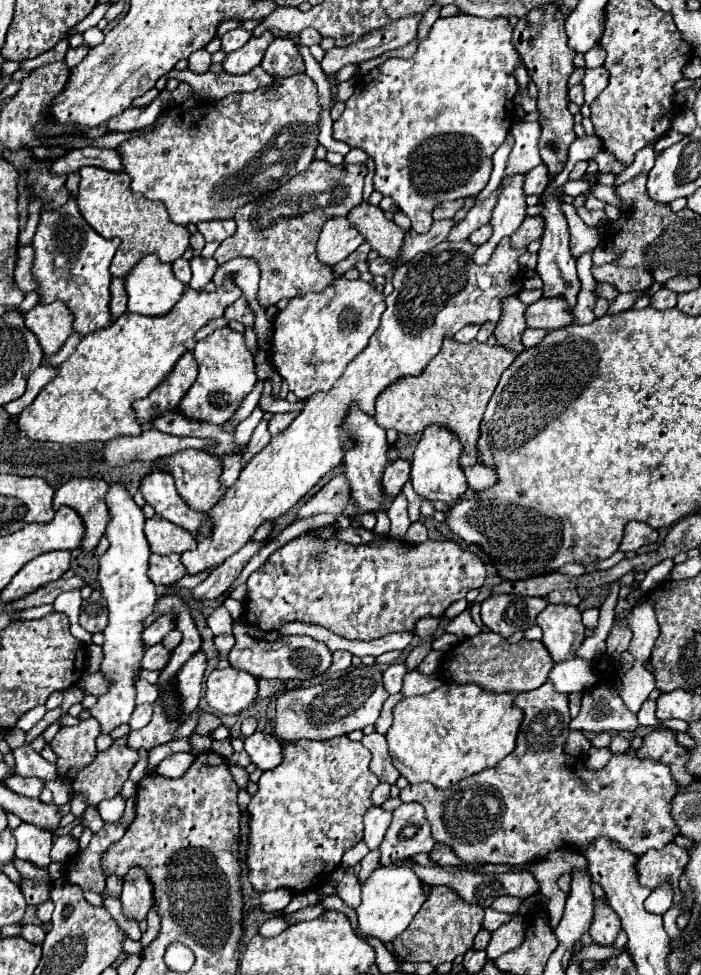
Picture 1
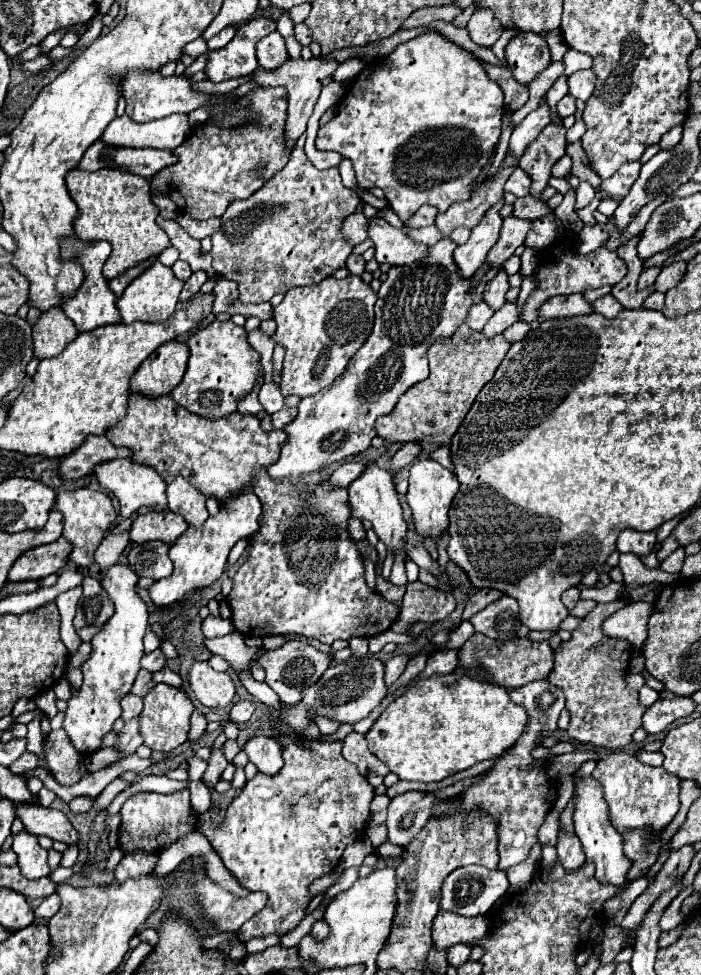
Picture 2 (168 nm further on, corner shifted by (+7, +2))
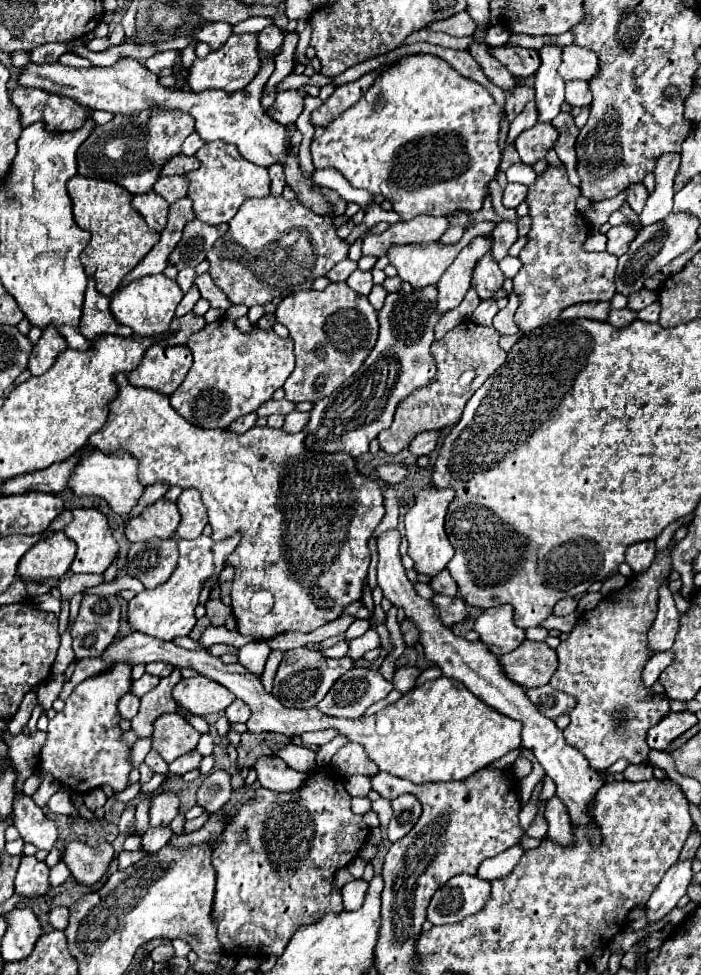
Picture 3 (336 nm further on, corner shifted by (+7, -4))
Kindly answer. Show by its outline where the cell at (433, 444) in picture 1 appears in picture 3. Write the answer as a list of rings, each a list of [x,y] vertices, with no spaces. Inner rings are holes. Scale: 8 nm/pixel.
[[[429,486],[429,488],[421,490],[421,494],[417,494],[415,504],[405,514],[405,536],[409,542],[407,554],[413,558],[417,574],[427,574],[429,578],[433,578],[435,574],[445,570],[449,560],[453,558],[453,546],[451,546],[451,542],[445,534],[445,526],[443,526],[447,506],[451,500],[453,500],[453,490],[437,490],[433,486]]]

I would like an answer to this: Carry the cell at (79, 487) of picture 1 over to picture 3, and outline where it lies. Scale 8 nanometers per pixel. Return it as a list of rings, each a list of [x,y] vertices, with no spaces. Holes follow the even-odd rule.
[[[73,510],[73,520],[63,532],[77,544],[77,556],[71,564],[71,572],[75,574],[103,574],[117,556],[119,546],[111,536],[107,518],[99,510]]]

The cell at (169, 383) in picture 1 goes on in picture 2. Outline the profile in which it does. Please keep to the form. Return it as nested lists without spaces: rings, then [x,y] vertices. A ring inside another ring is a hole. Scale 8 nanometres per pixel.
[[[171,340],[163,344],[145,360],[139,372],[131,378],[131,392],[147,398],[169,396],[171,390],[183,380],[187,368],[189,348],[183,342]]]

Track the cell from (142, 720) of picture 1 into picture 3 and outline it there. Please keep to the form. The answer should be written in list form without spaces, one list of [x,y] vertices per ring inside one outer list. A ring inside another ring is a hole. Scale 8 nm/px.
[[[127,692],[127,694],[121,698],[121,702],[119,702],[119,714],[121,714],[123,718],[131,720],[131,718],[137,716],[137,710],[139,710],[139,698],[137,698],[135,694]]]

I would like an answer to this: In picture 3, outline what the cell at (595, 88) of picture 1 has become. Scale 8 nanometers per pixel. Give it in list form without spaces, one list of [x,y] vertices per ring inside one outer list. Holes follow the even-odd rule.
[[[571,80],[565,82],[565,102],[571,106],[589,106],[591,104],[591,90],[587,82]]]

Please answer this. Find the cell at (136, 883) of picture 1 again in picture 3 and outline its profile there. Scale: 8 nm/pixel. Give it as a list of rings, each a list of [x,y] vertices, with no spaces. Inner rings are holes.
[[[137,850],[137,852],[121,852],[121,854],[117,856],[117,860],[119,860],[119,868],[131,866],[131,862],[137,862],[137,860],[141,860],[143,856],[147,856],[147,854],[141,852],[141,850]]]

